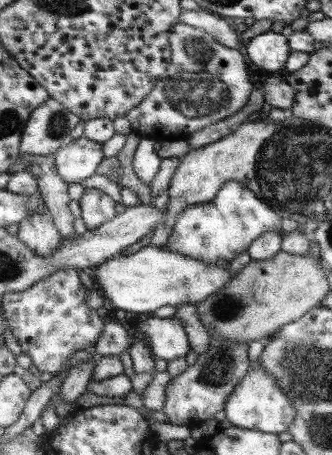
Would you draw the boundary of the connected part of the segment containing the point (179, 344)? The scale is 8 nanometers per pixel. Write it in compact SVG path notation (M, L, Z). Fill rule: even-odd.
M151 316L138 320L135 329L143 336L154 358L168 362L185 357L189 350L186 332L175 316L166 318Z

